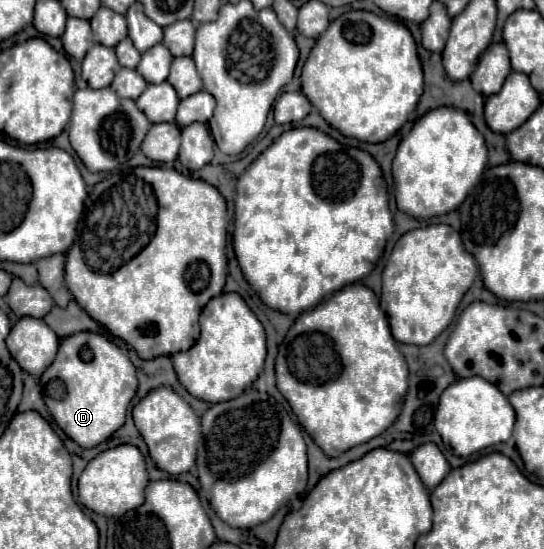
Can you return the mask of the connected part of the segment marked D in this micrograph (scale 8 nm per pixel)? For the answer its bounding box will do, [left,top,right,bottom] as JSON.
[40,332,138,448]

